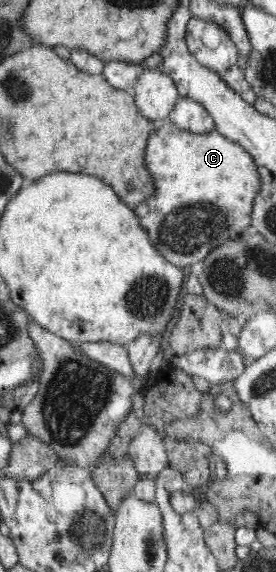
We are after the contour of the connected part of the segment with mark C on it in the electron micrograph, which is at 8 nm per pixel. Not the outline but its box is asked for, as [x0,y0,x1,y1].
[136,118,260,266]

